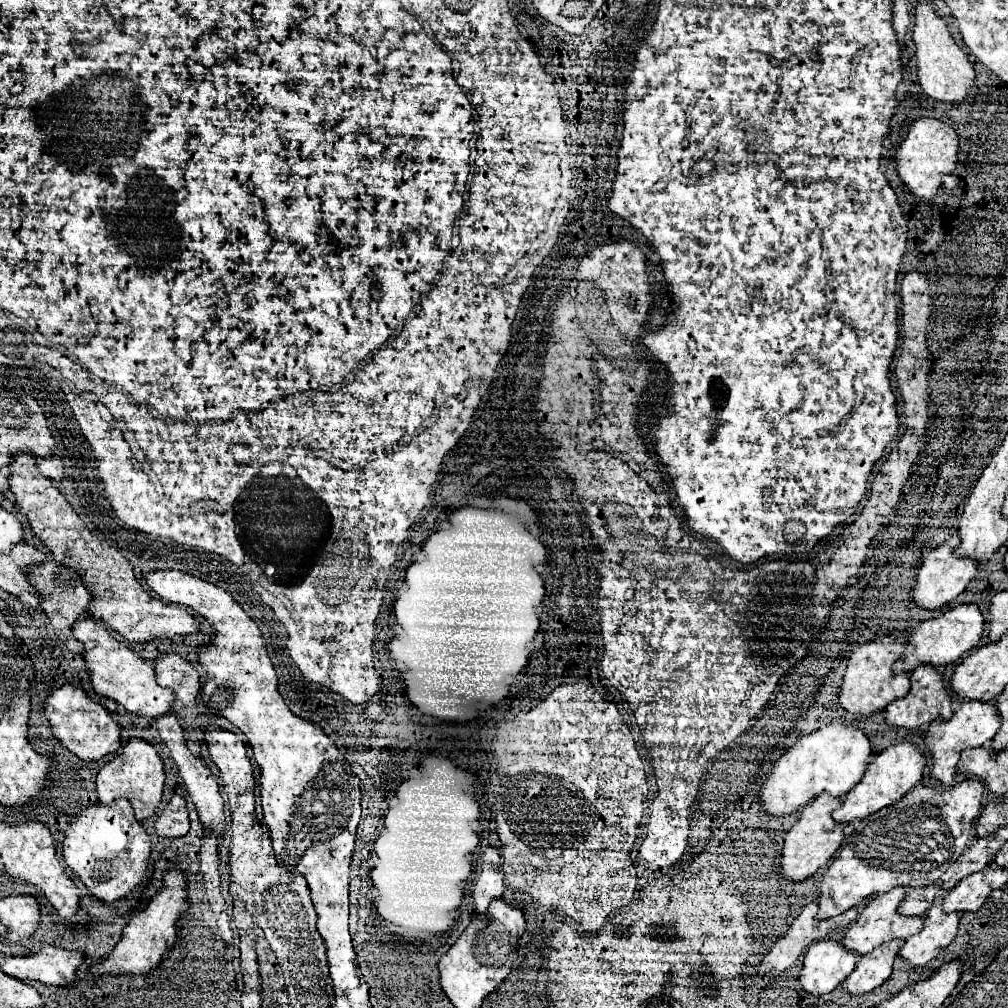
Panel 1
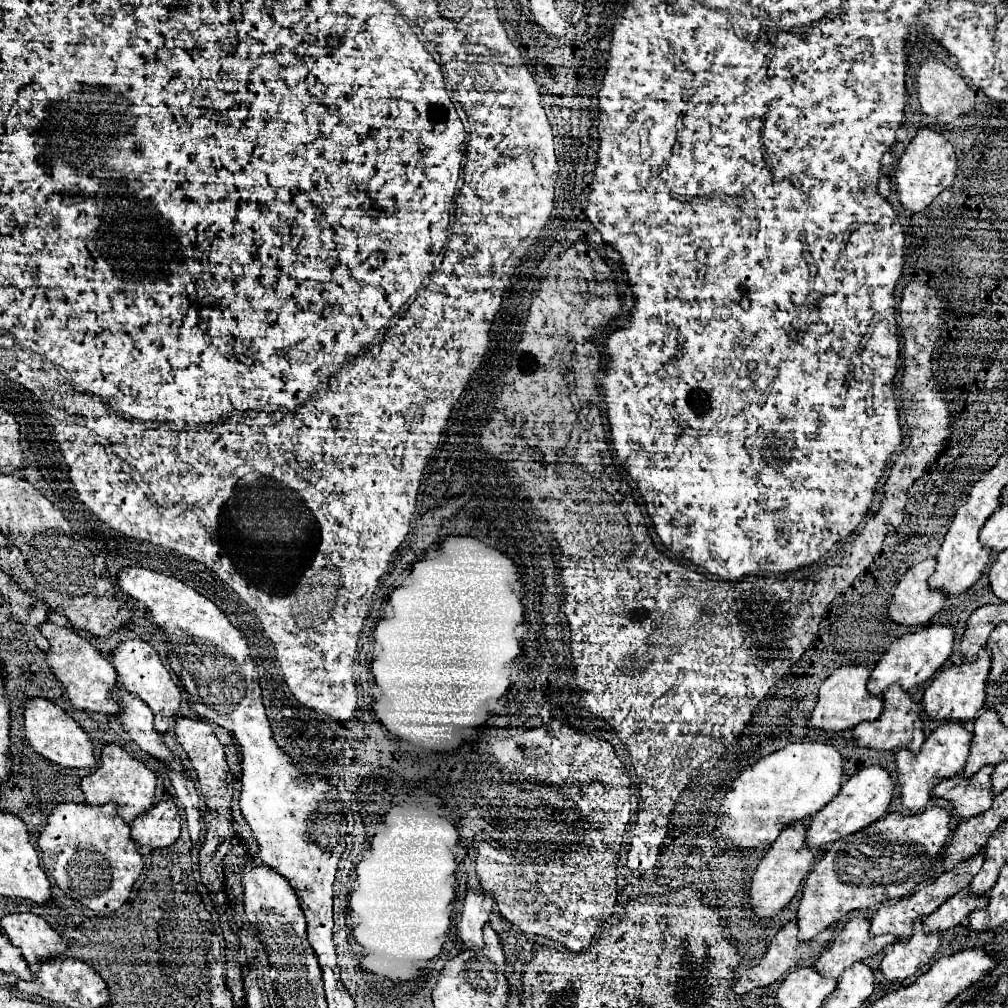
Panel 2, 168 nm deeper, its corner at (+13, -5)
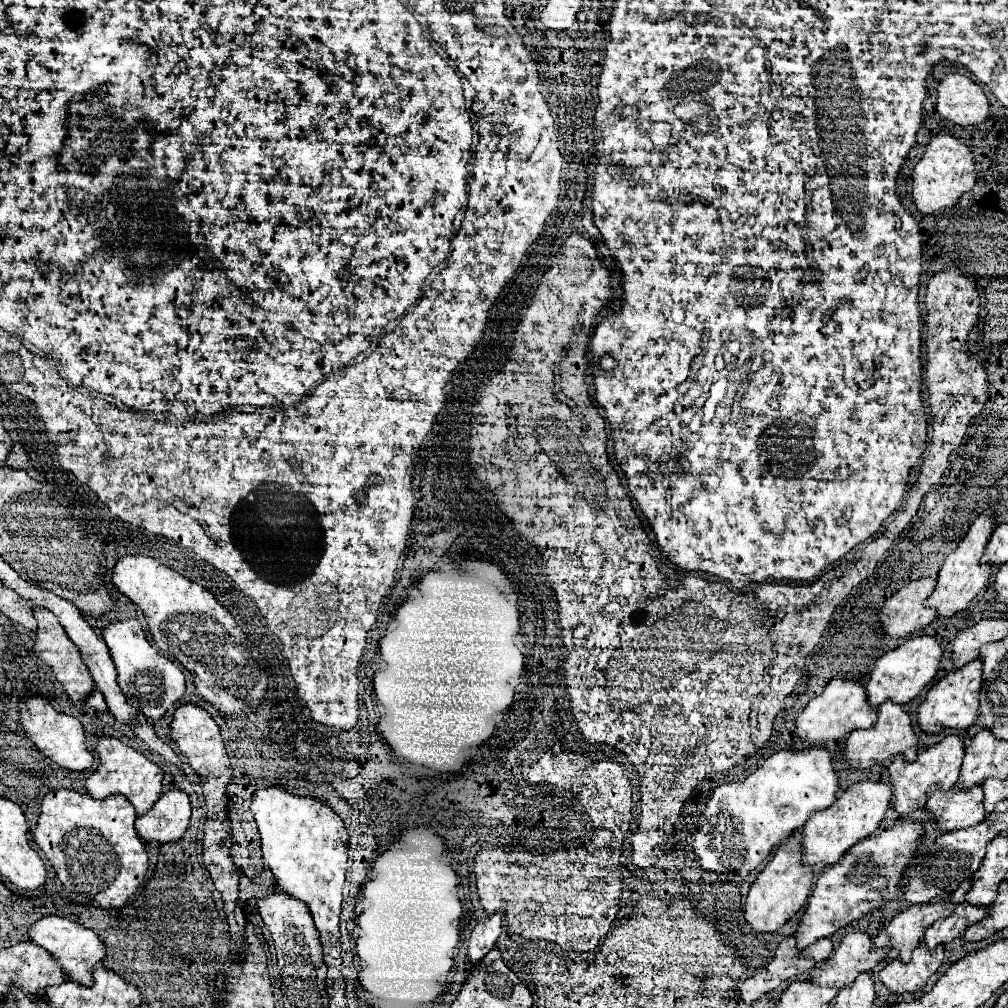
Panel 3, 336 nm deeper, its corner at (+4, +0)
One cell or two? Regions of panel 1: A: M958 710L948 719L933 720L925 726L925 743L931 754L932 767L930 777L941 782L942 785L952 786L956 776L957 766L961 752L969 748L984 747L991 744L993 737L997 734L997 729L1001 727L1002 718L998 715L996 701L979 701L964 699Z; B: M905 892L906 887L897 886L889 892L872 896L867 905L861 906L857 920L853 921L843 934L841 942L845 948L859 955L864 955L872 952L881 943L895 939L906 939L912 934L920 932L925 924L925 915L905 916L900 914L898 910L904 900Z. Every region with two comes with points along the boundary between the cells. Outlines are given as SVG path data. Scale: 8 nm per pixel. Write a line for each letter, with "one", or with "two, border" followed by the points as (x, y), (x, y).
A: one
B: one

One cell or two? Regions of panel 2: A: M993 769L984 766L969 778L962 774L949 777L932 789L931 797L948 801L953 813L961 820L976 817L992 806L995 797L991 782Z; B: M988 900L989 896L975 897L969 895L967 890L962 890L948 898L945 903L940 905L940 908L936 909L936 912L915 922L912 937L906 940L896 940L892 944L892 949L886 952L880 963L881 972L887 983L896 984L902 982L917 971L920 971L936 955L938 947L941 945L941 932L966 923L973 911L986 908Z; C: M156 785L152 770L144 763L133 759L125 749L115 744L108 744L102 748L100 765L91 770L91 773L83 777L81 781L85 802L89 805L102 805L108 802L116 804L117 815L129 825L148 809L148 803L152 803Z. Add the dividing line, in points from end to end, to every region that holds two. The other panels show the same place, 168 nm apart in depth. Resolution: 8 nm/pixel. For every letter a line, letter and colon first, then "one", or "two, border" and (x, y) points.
A: one
B: two, border (920, 921), (921, 928), (926, 933), (940, 932)
C: one

